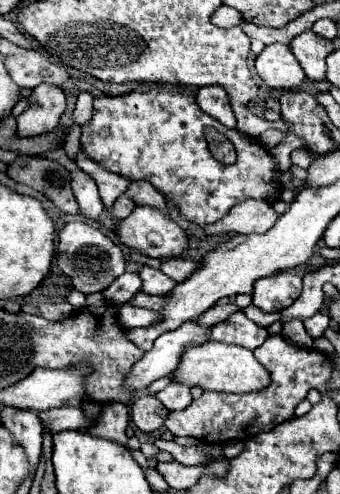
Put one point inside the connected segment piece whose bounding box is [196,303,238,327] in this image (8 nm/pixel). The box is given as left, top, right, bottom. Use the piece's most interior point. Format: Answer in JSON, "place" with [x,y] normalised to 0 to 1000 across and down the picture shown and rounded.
{"place":[641,634]}

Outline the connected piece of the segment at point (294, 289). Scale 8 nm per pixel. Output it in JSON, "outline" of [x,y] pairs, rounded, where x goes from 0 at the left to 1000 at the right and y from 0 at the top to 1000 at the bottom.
{"outline":[[[829,549],[747,573],[741,613],[771,630],[824,630],[853,621],[888,593],[888,561]]]}

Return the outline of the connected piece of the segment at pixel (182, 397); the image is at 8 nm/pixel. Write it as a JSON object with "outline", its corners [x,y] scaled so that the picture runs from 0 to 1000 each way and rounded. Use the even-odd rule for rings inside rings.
{"outline":[[[500,775],[488,787],[459,796],[459,804],[465,804],[465,812],[476,812],[476,820],[494,832],[535,832],[565,816],[559,787],[529,775]]]}

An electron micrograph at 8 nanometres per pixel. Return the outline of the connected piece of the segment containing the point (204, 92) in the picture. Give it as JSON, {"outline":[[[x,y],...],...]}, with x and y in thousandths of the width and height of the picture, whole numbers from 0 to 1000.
{"outline":[[[606,172],[582,180],[582,213],[600,229],[635,237],[665,257],[694,257],[694,237],[676,217],[676,196],[647,172]]]}

